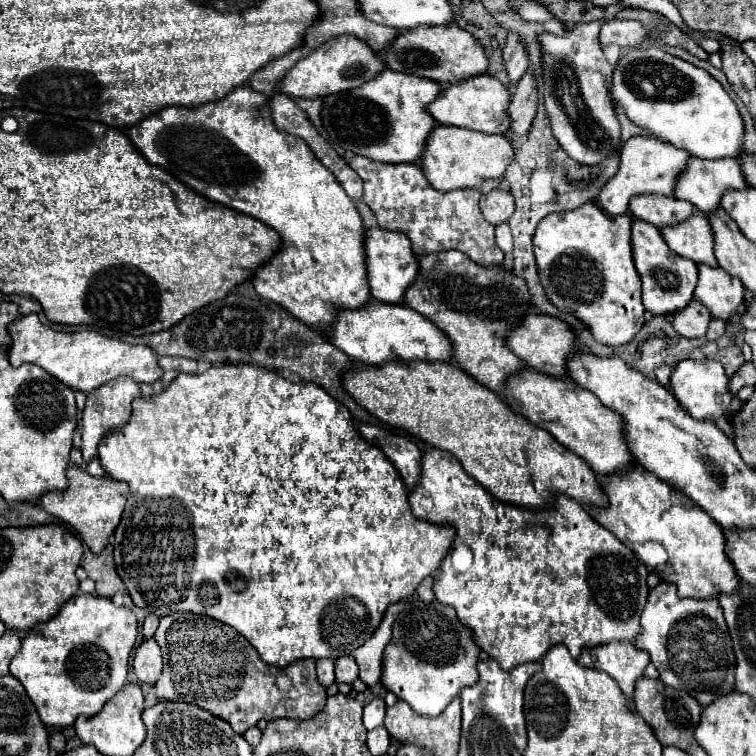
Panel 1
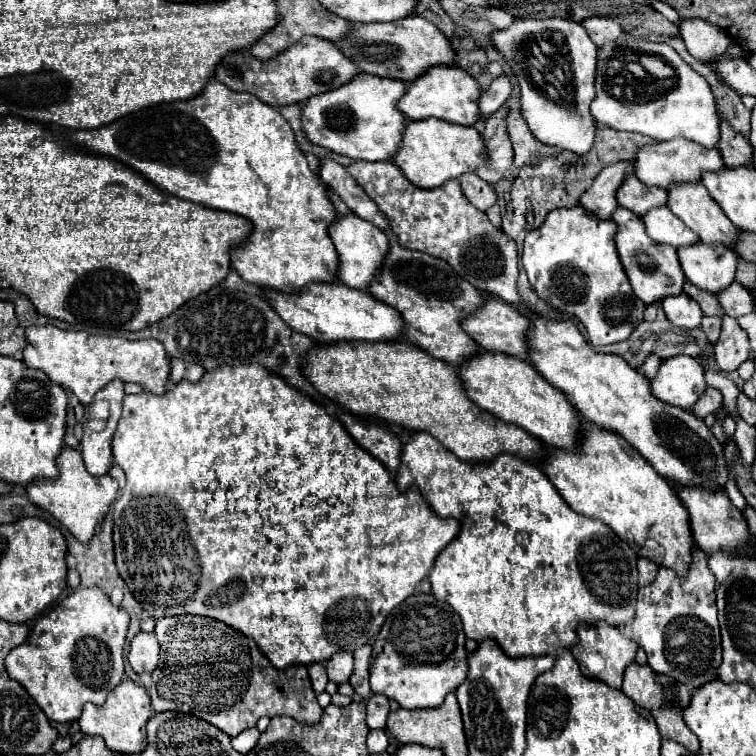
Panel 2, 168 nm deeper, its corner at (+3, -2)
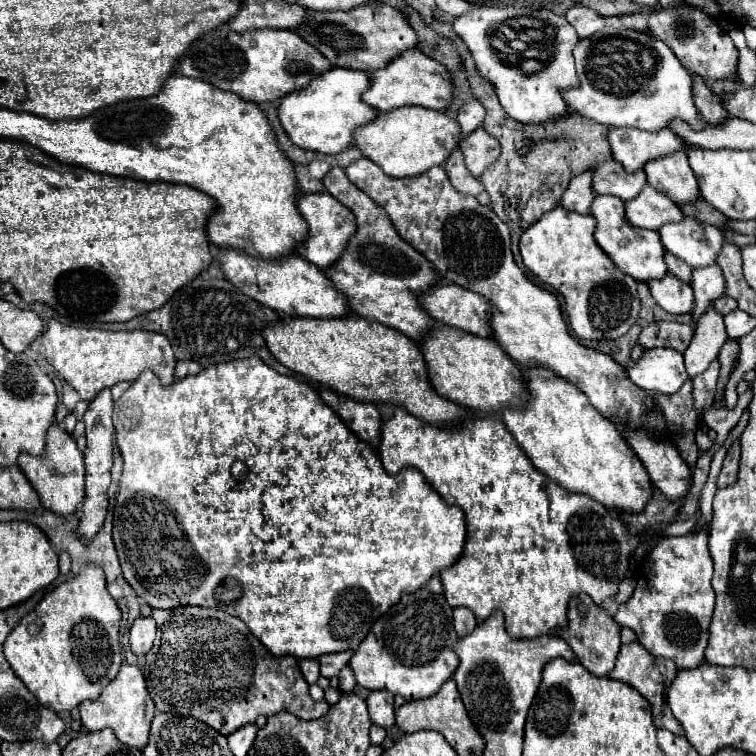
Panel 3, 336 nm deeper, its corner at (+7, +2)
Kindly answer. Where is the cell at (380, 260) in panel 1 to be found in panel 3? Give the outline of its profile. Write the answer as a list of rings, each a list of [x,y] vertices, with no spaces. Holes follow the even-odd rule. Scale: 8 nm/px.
[[[301,193],[299,211],[309,225],[309,237],[297,249],[297,253],[307,261],[311,261],[313,265],[317,265],[319,269],[327,269],[345,251],[345,243],[349,243],[349,237],[353,237],[353,233],[357,231],[357,223],[355,223],[357,219],[353,217],[351,209],[345,209],[345,205],[341,205],[329,193]]]

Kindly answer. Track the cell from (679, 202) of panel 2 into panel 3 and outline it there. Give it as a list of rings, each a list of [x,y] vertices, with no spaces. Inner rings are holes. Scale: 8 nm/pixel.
[[[673,153],[667,157],[653,159],[645,165],[647,181],[659,193],[667,195],[679,207],[693,203],[701,197],[697,177],[687,163],[685,153]]]

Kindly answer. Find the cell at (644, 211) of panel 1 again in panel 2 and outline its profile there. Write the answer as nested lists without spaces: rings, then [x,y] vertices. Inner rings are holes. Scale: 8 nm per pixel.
[[[627,175],[617,189],[617,203],[641,217],[655,205],[667,205],[667,191],[661,187],[641,185],[637,177]]]

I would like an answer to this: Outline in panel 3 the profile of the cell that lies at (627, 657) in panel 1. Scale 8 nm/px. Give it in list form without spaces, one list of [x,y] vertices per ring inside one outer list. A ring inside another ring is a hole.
[[[579,595],[573,597],[569,603],[569,611],[567,611],[567,619],[569,619],[569,627],[563,631],[559,631],[559,635],[569,643],[569,647],[575,651],[577,659],[585,665],[585,669],[589,669],[593,675],[597,677],[607,677],[615,665],[617,653],[621,649],[621,641],[619,641],[619,631],[621,627],[613,621],[613,617],[609,617],[605,613],[603,607],[595,605],[591,597],[587,595]],[[591,649],[595,649],[591,651]],[[589,651],[591,651],[591,663],[589,663]]]

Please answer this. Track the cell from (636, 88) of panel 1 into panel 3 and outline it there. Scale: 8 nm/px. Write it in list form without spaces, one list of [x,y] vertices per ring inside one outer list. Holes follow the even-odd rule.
[[[607,25],[601,29],[601,33],[595,33],[593,37],[579,41],[573,55],[575,55],[581,87],[569,89],[563,93],[569,109],[605,125],[605,127],[635,127],[635,129],[657,133],[657,131],[669,127],[671,121],[679,119],[679,121],[687,123],[691,129],[701,131],[705,127],[705,123],[701,121],[701,115],[693,103],[693,75],[677,61],[677,57],[673,57],[673,51],[667,49],[663,41],[651,39],[649,43],[641,43],[641,33],[635,33],[635,35],[629,35],[629,33],[631,31],[625,27],[613,27],[613,31],[611,31],[611,25]],[[627,47],[637,47],[635,49],[637,53],[627,51]],[[625,51],[631,53],[631,55],[627,55],[627,59],[625,59]],[[639,61],[641,61],[641,65],[639,65]]]

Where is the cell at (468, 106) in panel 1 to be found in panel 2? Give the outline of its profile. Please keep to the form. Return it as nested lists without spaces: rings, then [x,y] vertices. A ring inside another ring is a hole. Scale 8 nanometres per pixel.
[[[435,65],[409,83],[409,89],[397,101],[397,109],[407,119],[437,117],[459,125],[473,125],[477,121],[479,95],[481,95],[481,89],[477,89],[477,83],[473,81],[473,77],[469,77],[469,73],[465,73],[463,69],[457,69],[457,65]]]

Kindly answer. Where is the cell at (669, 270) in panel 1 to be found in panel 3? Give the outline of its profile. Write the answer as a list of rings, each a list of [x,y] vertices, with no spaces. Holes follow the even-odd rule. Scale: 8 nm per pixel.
[[[597,195],[591,205],[591,215],[597,219],[595,229],[595,241],[599,247],[611,257],[611,261],[619,267],[619,271],[627,273],[639,283],[649,283],[659,277],[665,277],[667,265],[665,265],[665,247],[661,245],[661,237],[657,231],[637,229],[635,225],[629,225],[623,209],[623,201],[613,195]]]

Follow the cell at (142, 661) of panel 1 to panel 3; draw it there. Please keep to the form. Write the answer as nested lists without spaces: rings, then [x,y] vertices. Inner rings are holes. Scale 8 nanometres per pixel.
[[[139,617],[131,625],[131,651],[137,657],[149,653],[155,641],[155,621],[151,617]]]

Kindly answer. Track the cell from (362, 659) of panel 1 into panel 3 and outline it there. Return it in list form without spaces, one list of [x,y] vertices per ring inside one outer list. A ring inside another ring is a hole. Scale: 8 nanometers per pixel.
[[[349,667],[341,669],[341,673],[339,673],[339,687],[341,687],[341,691],[343,693],[351,693],[355,689],[355,685],[357,685],[357,679],[353,677],[353,671]]]

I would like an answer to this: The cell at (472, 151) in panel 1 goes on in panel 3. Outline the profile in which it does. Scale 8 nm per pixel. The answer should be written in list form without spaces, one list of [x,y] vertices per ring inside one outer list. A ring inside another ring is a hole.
[[[401,107],[379,113],[371,125],[357,129],[355,137],[355,145],[363,155],[375,161],[389,177],[417,177],[449,159],[449,153],[459,147],[461,129],[457,129],[455,117],[449,117],[447,113],[425,107]]]

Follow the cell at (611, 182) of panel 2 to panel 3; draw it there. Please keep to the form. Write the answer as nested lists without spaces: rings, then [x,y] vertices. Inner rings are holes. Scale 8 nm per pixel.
[[[585,171],[585,173],[579,173],[577,177],[573,177],[567,191],[563,193],[561,205],[571,209],[571,211],[587,215],[589,205],[593,203],[593,197],[595,197],[595,193],[593,193],[593,173]]]

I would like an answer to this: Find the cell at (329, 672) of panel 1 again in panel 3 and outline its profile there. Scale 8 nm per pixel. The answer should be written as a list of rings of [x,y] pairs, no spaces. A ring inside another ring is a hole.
[[[301,659],[299,661],[299,667],[301,667],[301,673],[303,673],[303,677],[307,679],[307,683],[309,685],[313,685],[313,683],[317,683],[317,679],[319,679],[319,665],[317,665],[317,659]]]

